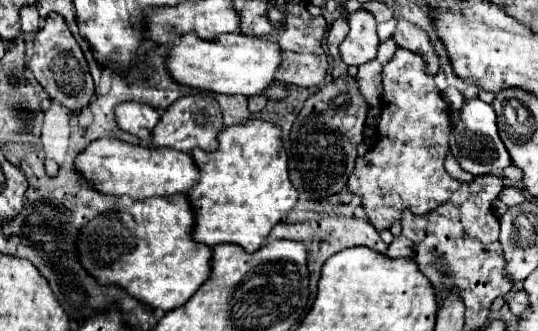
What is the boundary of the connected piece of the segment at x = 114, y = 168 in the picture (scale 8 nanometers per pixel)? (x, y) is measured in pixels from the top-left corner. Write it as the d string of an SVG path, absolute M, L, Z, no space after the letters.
M110 136L94 140L82 154L78 154L78 158L74 160L74 168L82 176L82 180L94 190L110 196L130 196L134 200L144 200L150 196L186 194L200 178L190 154L172 148L134 146Z

